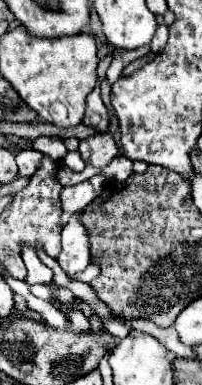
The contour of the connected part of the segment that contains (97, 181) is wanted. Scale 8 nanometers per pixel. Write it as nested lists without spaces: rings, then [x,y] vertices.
[[[95,175],[79,185],[73,187],[63,187],[61,189],[61,227],[69,223],[69,217],[75,213],[81,213],[95,197],[101,195],[101,187],[105,183],[103,175]]]

